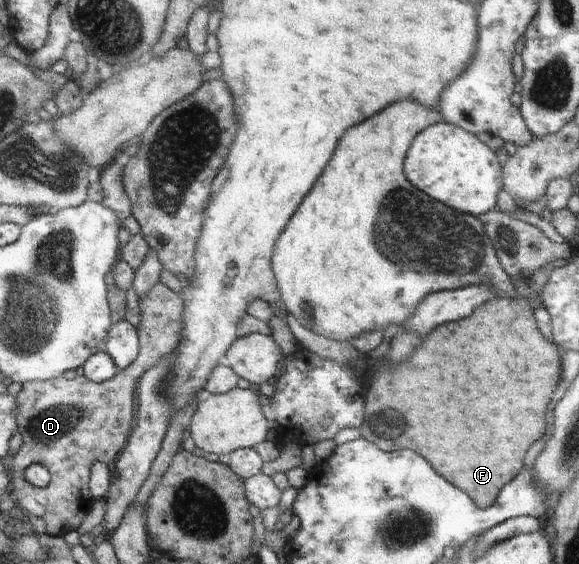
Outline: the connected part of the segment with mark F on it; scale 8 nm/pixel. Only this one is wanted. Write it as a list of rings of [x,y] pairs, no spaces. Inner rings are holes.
[[[524,294],[514,299],[496,297],[487,300],[482,307],[476,308],[476,316],[470,316],[466,320],[458,320],[452,324],[442,324],[440,328],[436,328],[436,332],[432,332],[432,336],[423,338],[412,360],[408,360],[410,364],[398,364],[396,368],[373,371],[370,384],[366,384],[364,392],[366,418],[358,428],[361,437],[384,451],[394,451],[398,446],[402,446],[402,448],[420,452],[420,456],[424,456],[436,470],[438,470],[438,458],[440,458],[440,470],[438,470],[440,476],[444,476],[446,480],[452,480],[452,484],[456,486],[462,486],[464,492],[468,492],[468,496],[472,496],[472,500],[480,504],[480,508],[488,508],[490,504],[494,504],[500,488],[508,484],[522,468],[522,458],[526,448],[544,436],[546,406],[552,398],[556,384],[560,382],[562,360],[558,356],[558,348],[554,346],[554,342],[544,340],[542,334],[538,332],[538,326],[534,322],[534,306],[536,309],[542,306],[542,300],[538,294],[535,297]],[[392,426],[408,426],[406,432],[400,438],[396,438],[398,440],[396,446],[392,438]]]

